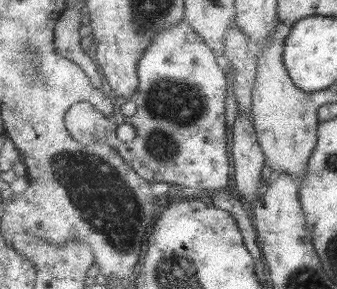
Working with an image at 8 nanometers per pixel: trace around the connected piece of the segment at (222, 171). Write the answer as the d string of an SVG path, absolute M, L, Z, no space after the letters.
M184 18L175 27L163 31L154 39L153 45L146 51L138 65L140 77L139 89L129 98L135 103L137 112L131 117L121 113L120 102L117 102L117 113L121 119L115 119L115 125L131 123L135 125L137 137L133 143L121 143L111 135L111 117L105 117L91 102L81 102L70 107L66 116L66 126L71 135L82 145L92 145L96 140L112 145L123 159L135 168L148 182L175 183L186 191L196 193L198 189L222 190L231 183L229 171L230 138L225 117L225 101L227 101L229 75L223 73L223 67L217 63L216 54L204 42L194 27Z

